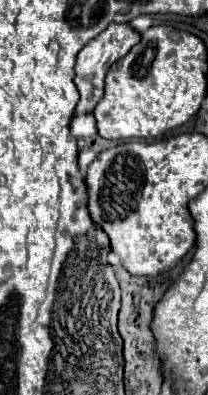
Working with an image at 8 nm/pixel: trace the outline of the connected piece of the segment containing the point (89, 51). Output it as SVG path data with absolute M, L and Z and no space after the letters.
M114 23L108 25L98 37L94 37L78 55L78 63L76 63L76 79L78 79L78 91L80 91L80 103L76 107L76 115L82 113L92 113L96 103L102 99L104 95L104 75L110 69L112 63L116 63L120 57L124 57L128 53L130 47L134 47L140 41L140 33L136 29L132 29L128 23Z

